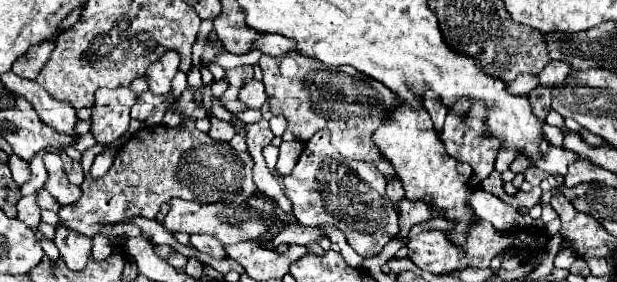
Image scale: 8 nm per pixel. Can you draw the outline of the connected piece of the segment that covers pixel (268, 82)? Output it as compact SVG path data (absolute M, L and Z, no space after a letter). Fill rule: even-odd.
M291 53L289 61L287 55L261 55L259 67L263 71L263 85L271 113L283 115L289 123L289 129L301 143L307 143L311 133L329 129L333 133L333 145L343 157L367 163L381 159L377 145L371 141L371 133L375 131L375 125L383 125L387 111L401 103L401 99L393 95L383 83L365 77L349 65L331 67L315 61L313 57L299 57L297 53Z

